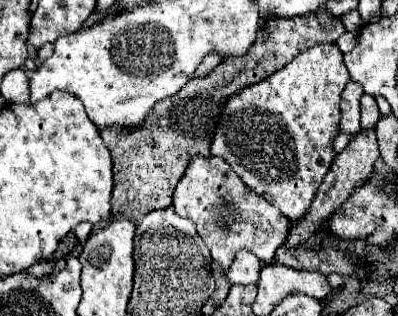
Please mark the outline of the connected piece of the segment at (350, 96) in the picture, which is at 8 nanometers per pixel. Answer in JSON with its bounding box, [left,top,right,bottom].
[339,83,363,135]

